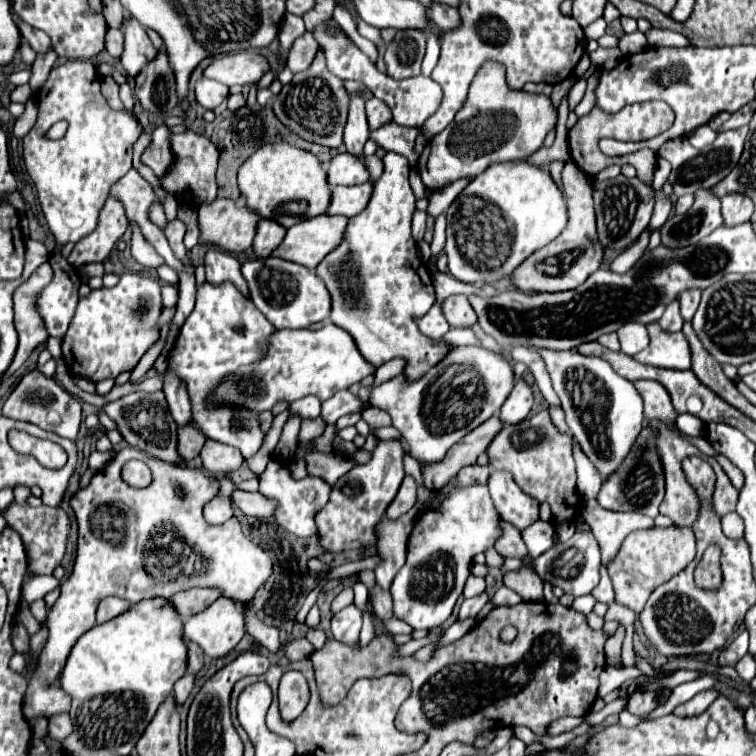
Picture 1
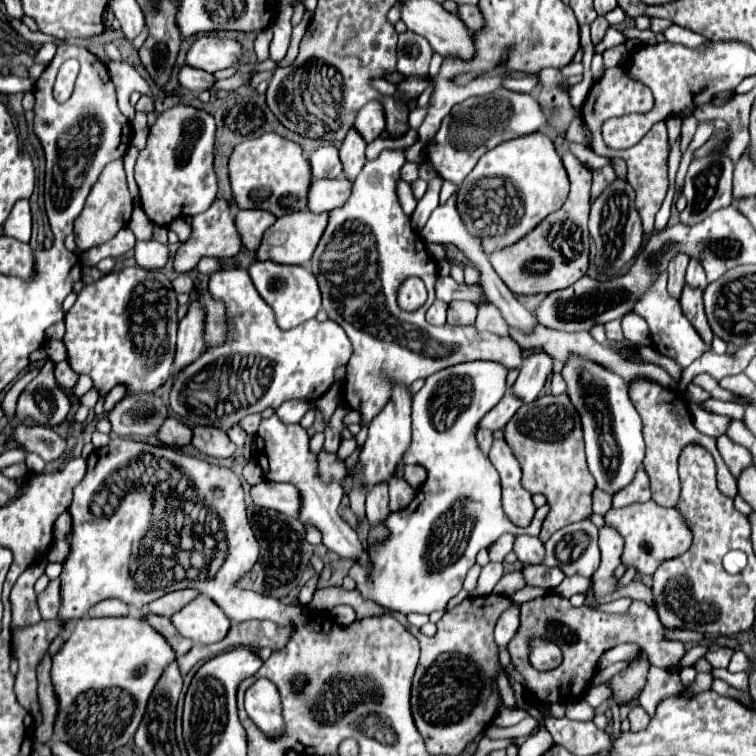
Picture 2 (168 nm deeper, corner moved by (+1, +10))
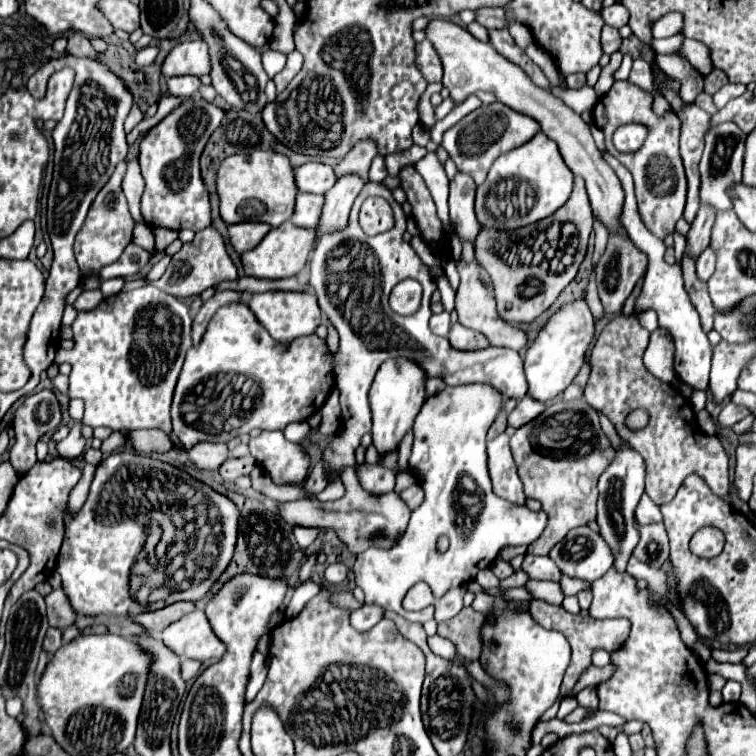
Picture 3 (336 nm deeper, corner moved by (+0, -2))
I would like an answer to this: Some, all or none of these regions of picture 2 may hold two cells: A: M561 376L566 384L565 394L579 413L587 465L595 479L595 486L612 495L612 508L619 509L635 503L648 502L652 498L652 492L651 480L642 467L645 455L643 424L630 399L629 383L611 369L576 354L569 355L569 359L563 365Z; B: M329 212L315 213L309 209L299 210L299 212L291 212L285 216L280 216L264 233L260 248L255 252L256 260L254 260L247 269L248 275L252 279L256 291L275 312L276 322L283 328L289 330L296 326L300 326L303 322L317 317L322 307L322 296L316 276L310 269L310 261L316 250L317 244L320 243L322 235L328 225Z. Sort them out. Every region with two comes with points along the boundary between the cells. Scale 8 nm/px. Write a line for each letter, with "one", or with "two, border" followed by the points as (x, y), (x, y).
A: two, border (641, 467), (635, 472), (630, 483), (612, 495)
B: two, border (256, 259), (269, 259), (278, 263), (293, 263), (309, 267)

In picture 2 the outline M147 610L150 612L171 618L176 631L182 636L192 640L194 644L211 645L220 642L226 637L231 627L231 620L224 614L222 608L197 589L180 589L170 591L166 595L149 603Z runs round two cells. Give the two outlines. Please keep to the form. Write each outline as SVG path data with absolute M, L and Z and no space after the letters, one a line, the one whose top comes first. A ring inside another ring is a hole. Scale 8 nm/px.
M191 588L170 591L165 596L163 595L161 598L150 602L147 610L154 614L171 618L176 612L182 610L186 604L197 598L199 594L200 592L197 589Z
M202 593L171 616L176 631L192 640L194 644L211 645L226 637L231 620L222 608Z

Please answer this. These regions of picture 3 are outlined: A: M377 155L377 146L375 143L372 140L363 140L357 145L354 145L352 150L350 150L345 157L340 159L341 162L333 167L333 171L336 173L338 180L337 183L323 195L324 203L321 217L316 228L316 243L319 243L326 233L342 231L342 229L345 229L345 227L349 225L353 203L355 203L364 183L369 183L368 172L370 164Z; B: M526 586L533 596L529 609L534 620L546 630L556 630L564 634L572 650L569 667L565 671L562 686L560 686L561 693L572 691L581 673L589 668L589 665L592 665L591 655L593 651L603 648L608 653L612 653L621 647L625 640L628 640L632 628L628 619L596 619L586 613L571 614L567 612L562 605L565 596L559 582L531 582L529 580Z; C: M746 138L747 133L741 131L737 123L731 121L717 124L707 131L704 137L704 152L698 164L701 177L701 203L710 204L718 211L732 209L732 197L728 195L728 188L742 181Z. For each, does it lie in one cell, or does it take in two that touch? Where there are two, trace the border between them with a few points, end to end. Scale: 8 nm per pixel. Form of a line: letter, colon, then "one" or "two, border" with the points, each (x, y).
A: two, border (337, 178), (342, 175), (355, 174), (364, 182)
B: two, border (533, 599), (544, 599), (550, 603), (561, 604)
C: one

